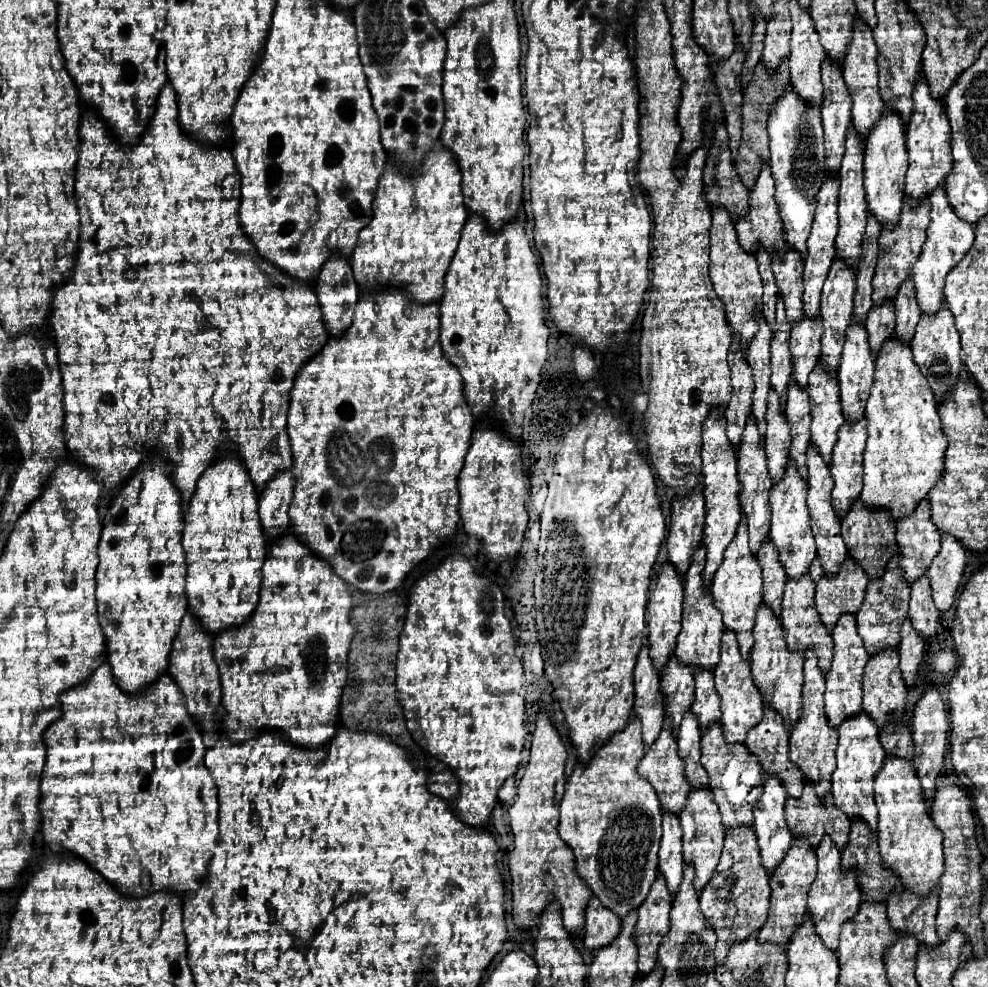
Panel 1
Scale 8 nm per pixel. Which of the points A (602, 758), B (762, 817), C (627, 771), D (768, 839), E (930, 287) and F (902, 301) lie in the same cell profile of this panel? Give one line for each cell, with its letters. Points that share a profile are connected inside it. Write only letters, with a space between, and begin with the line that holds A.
A C
B D
E
F

